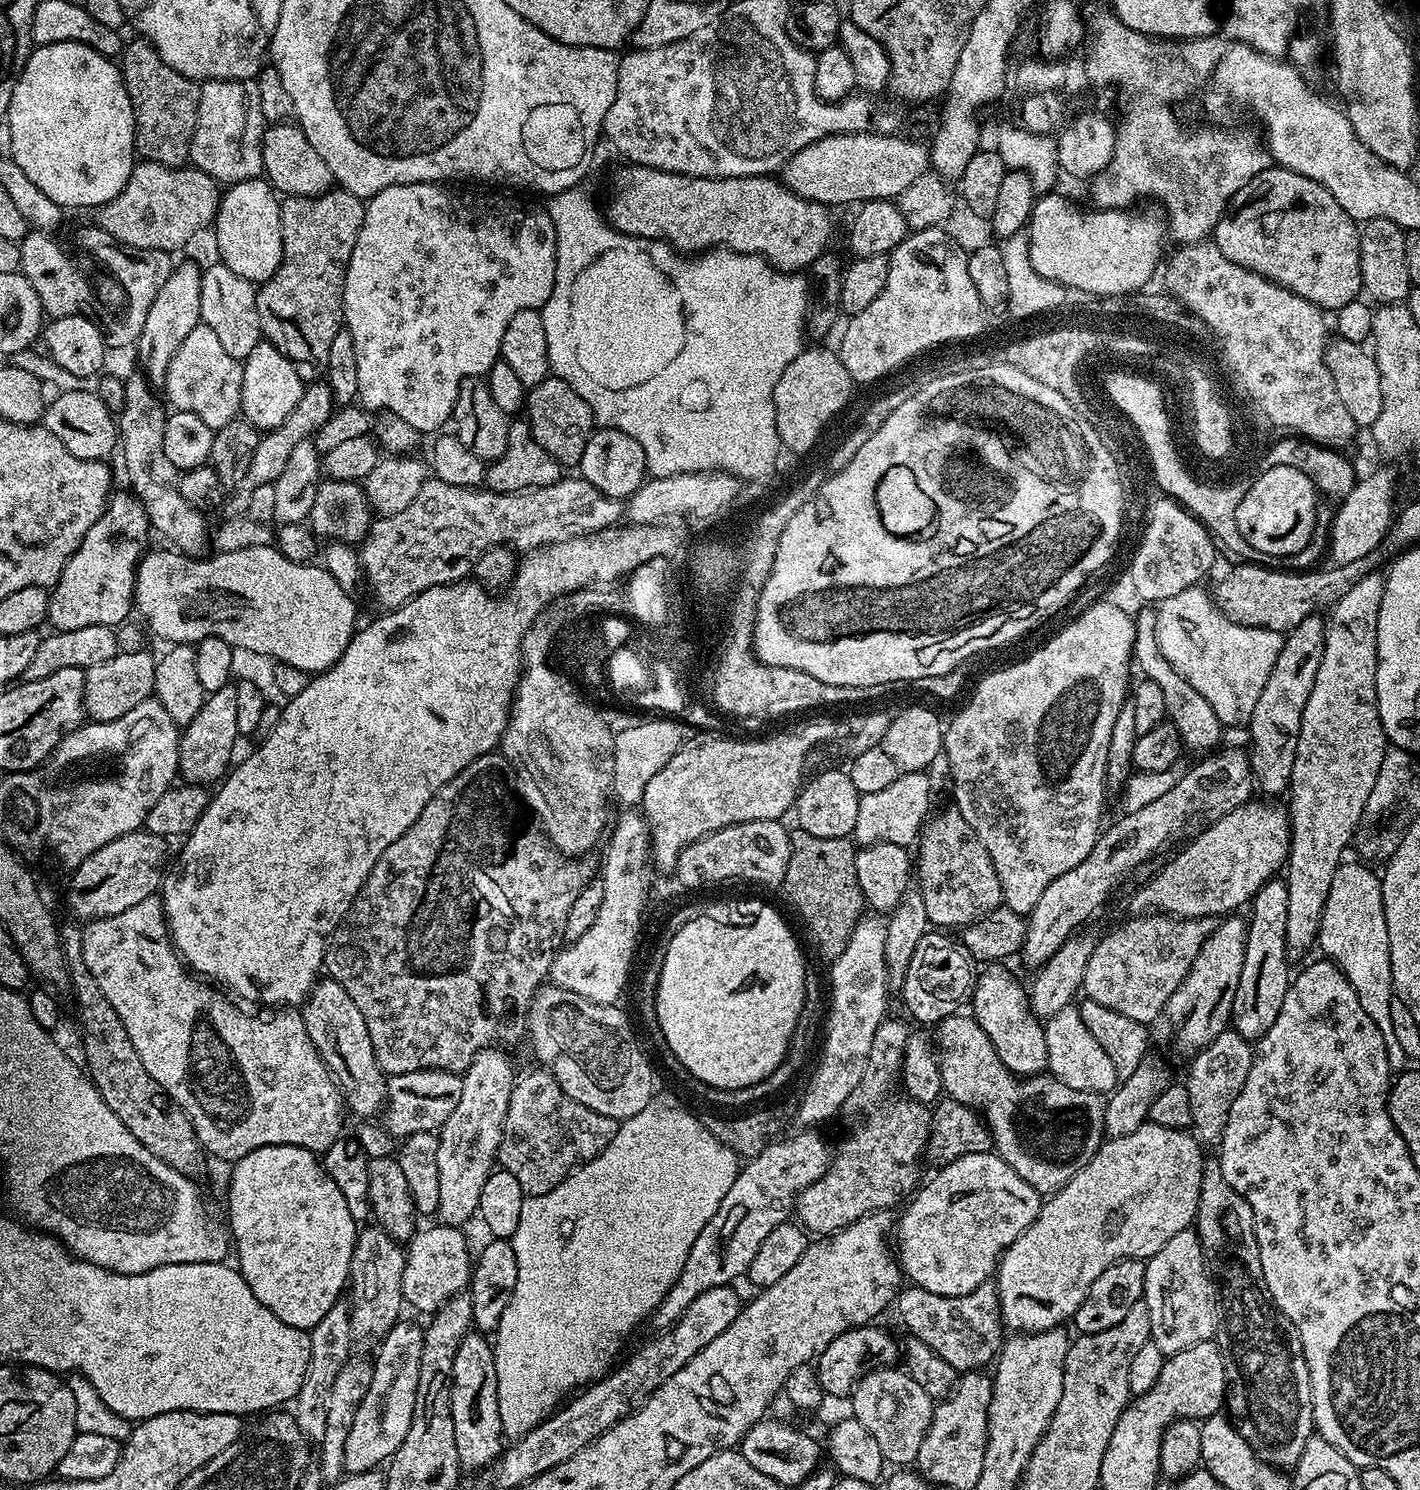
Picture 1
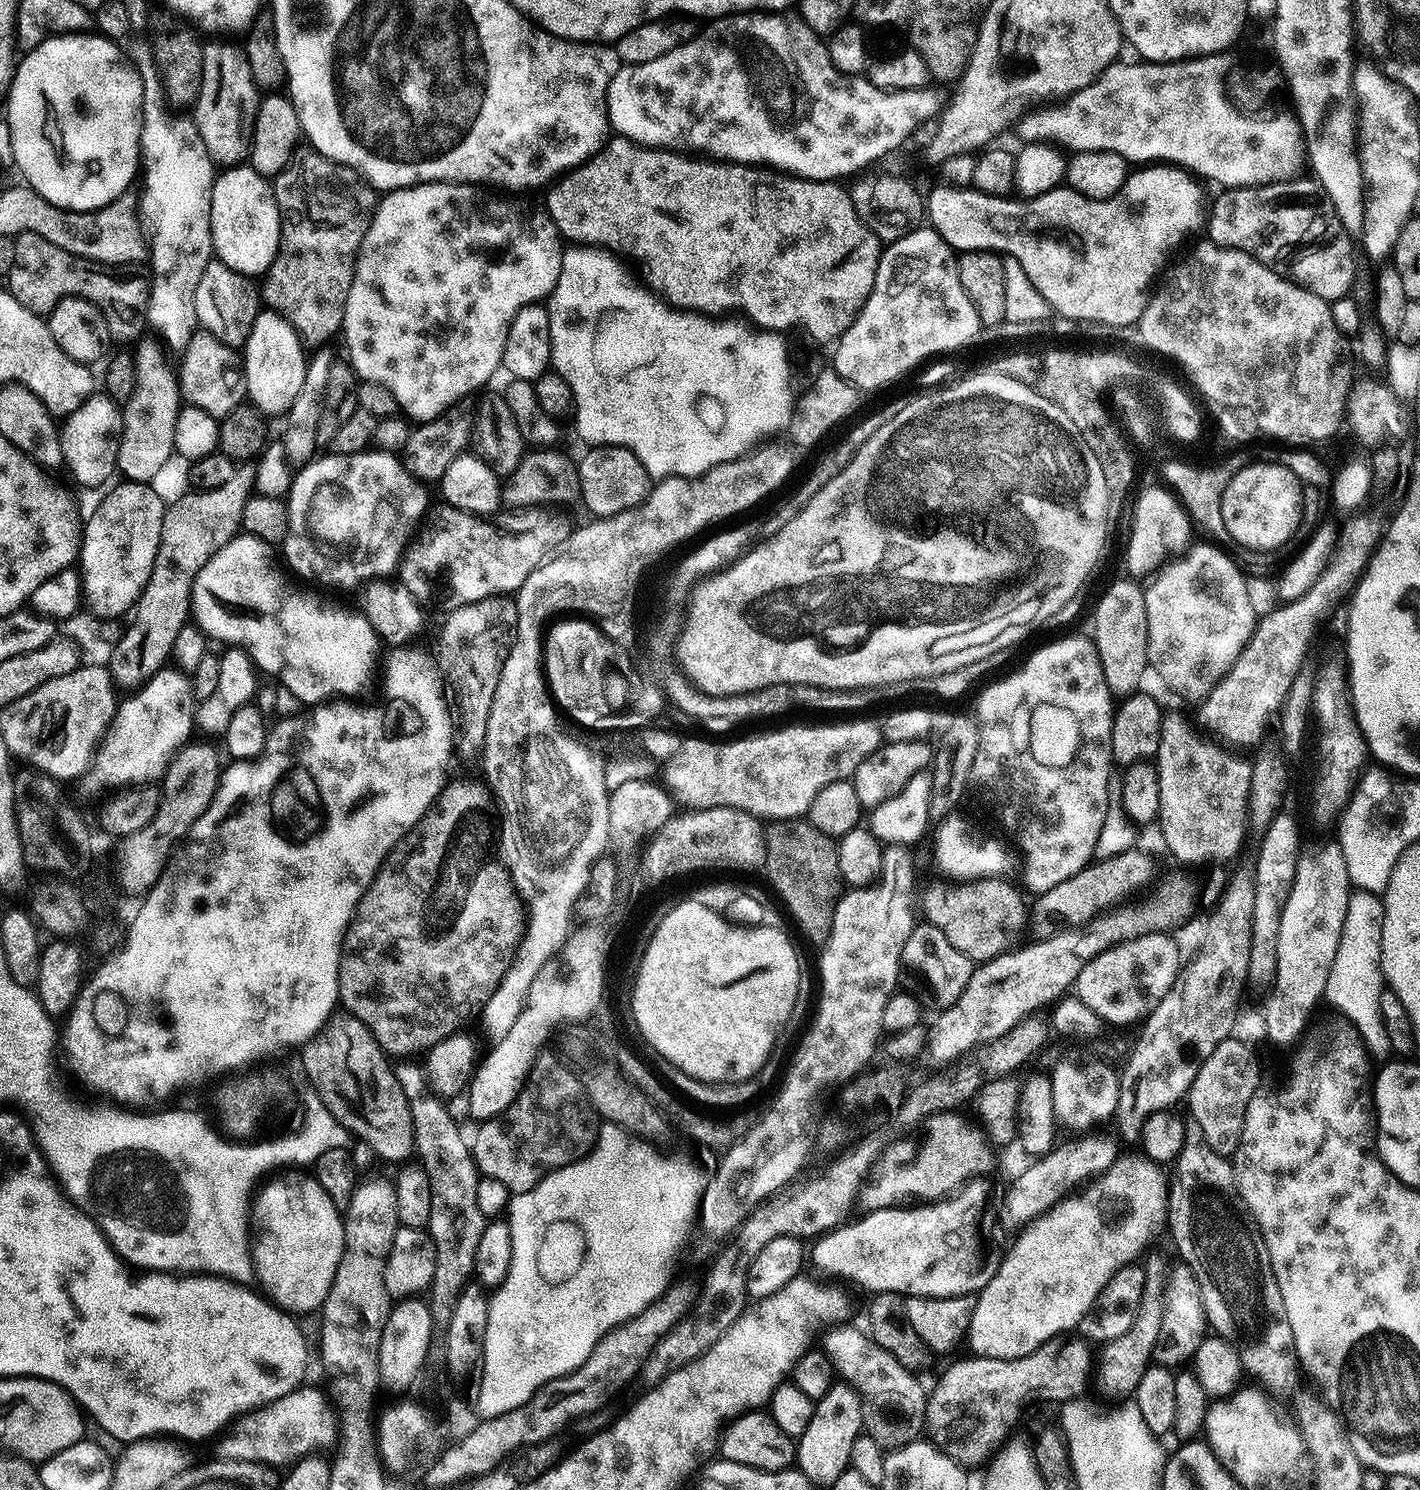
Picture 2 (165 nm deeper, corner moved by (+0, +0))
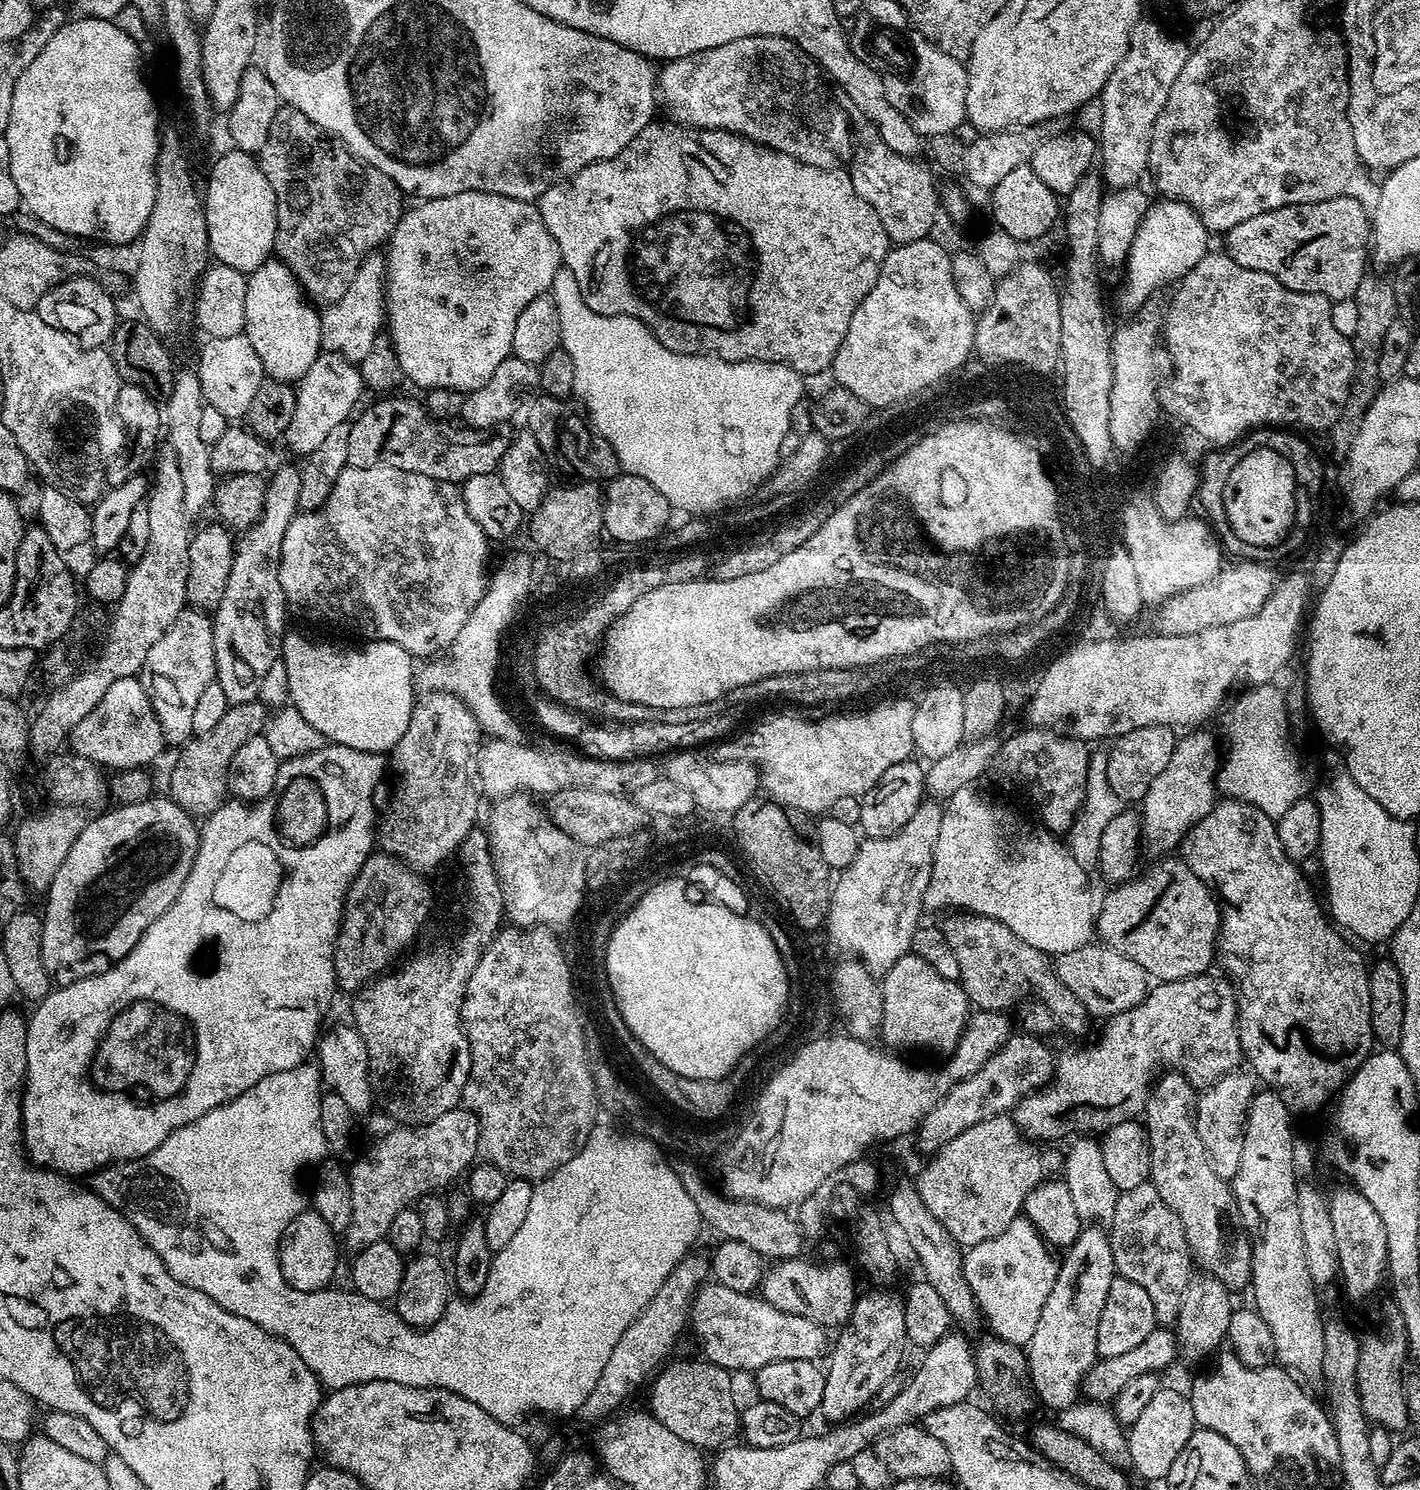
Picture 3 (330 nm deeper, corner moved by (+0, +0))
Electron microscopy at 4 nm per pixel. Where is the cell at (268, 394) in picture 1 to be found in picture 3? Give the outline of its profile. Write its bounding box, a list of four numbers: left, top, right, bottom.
[246,258,322,382]

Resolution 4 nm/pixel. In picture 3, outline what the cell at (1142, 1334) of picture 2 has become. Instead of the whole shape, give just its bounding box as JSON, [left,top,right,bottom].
[1110,1182,1194,1325]

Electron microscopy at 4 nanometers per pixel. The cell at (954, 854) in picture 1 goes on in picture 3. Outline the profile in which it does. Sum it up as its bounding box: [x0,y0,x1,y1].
[942,911,1090,1036]

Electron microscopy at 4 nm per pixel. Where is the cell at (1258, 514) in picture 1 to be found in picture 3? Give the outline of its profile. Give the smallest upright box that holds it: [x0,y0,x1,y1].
[1224,448,1295,549]

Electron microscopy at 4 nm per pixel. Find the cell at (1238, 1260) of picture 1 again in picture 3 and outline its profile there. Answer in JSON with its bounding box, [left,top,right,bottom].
[1142,1070,1252,1290]

